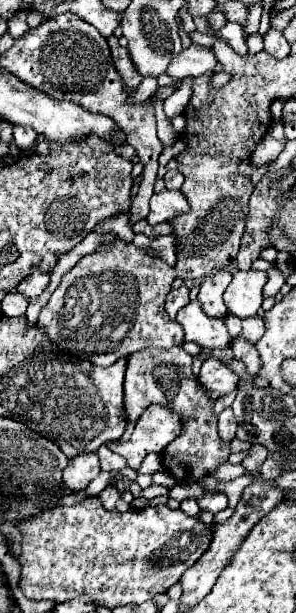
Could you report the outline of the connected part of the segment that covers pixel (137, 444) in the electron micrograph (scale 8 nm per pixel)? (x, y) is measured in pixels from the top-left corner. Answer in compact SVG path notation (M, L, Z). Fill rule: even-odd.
M155 404L141 414L127 442L109 444L109 448L119 456L123 456L129 468L137 470L145 454L163 452L163 448L179 434L179 430L181 430L181 418L175 412Z

